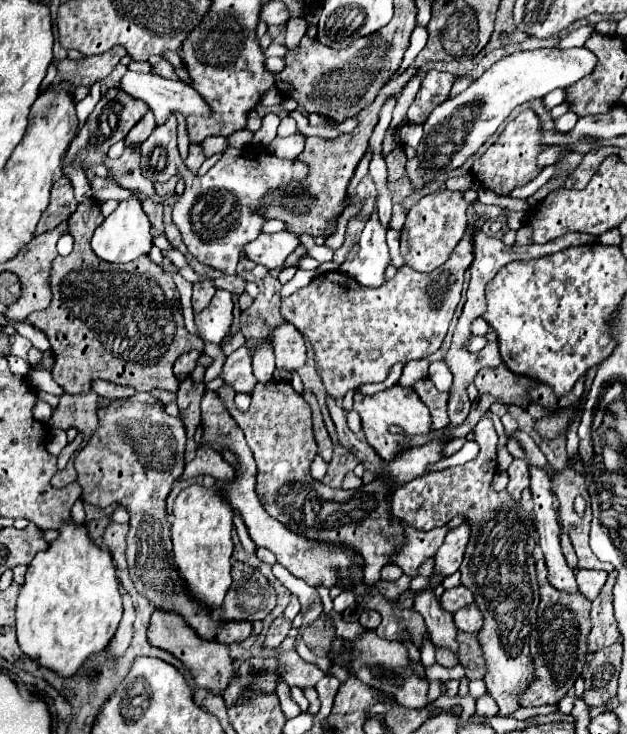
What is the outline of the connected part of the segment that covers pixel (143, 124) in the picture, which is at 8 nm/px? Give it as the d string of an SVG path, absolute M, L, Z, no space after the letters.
M149 110L147 116L143 116L143 120L129 130L129 134L125 136L125 146L137 148L143 140L147 140L147 136L153 132L153 128L155 128L155 120L153 120L153 112Z

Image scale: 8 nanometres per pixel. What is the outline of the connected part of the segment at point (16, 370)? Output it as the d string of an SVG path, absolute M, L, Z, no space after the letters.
M10 355L7 359L10 370L13 374L25 377L31 368L28 362L18 356Z

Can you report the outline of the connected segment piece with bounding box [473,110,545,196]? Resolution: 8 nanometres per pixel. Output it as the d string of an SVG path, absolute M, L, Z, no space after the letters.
M533 110L521 112L515 120L511 120L507 124L507 128L501 132L499 140L473 164L473 176L481 182L481 186L493 190L499 196L507 196L509 194L507 190L523 186L539 174L535 160L537 160L539 152L545 150L539 144L539 138L541 138L539 116Z

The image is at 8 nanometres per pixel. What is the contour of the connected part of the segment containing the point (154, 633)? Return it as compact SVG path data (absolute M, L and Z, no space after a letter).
M155 608L151 614L151 620L149 620L147 638L149 638L151 646L161 648L161 650L173 654L175 658L179 658L191 670L195 684L199 688L219 694L229 686L231 678L235 676L237 664L229 658L229 646L219 644L219 642L207 642L207 640L199 638L197 632L183 620L183 616L179 616L175 612L163 612L161 608Z

